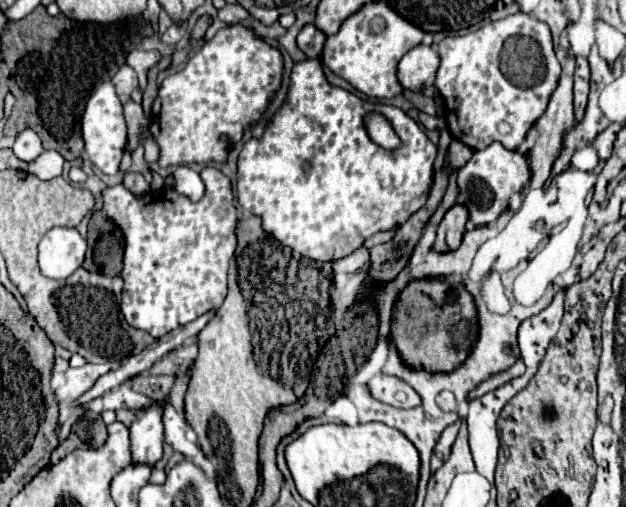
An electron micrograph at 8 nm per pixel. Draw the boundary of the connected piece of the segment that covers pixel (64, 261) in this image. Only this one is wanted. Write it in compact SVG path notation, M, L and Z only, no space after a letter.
M54 227L38 245L40 271L48 279L66 279L82 267L87 248L87 240L76 229Z

